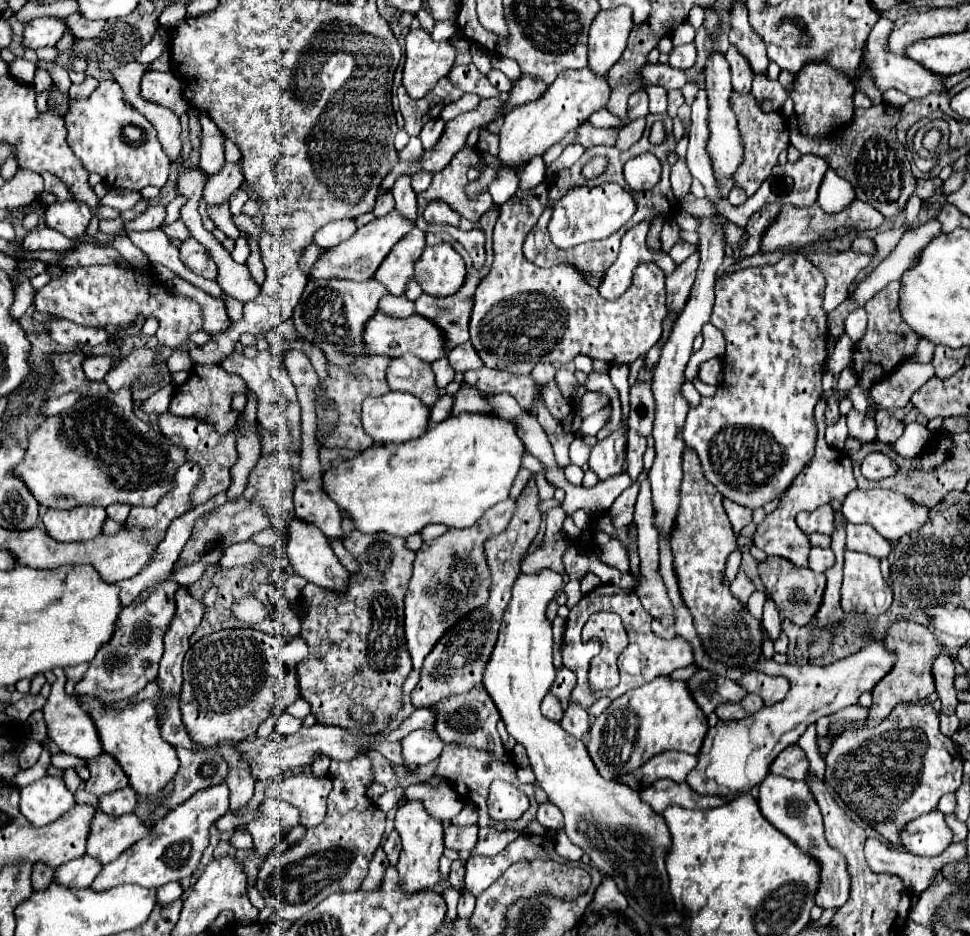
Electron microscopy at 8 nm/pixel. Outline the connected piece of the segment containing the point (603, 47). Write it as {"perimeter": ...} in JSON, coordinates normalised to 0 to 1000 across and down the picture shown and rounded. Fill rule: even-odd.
{"perimeter":[[[640,6],[630,13],[618,13],[607,32],[607,75],[611,79],[626,79],[640,62],[651,34],[651,13]]]}

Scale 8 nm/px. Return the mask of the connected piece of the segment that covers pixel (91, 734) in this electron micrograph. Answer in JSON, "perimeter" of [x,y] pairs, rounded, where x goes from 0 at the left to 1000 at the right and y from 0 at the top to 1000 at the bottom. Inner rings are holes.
{"perimeter":[[[63,714],[54,716],[59,722],[57,731],[53,733],[53,744],[48,746],[48,752],[44,756],[46,761],[46,771],[48,771],[48,786],[61,797],[61,801],[75,806],[79,810],[98,810],[106,803],[104,795],[102,795],[102,786],[100,780],[96,778],[96,769],[92,767],[92,763],[81,754],[81,750],[73,744],[67,744],[67,718]]]}

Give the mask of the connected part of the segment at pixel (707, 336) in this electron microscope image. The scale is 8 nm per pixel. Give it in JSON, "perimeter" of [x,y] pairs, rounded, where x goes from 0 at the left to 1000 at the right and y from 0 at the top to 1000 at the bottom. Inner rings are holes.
{"perimeter":[[[727,346],[725,348],[725,370],[716,380],[712,380],[708,395],[706,395],[708,406],[714,408],[719,404],[721,391],[729,385],[735,385],[735,382],[741,382],[741,385],[747,382],[747,361],[743,359],[743,355],[735,346]]]}

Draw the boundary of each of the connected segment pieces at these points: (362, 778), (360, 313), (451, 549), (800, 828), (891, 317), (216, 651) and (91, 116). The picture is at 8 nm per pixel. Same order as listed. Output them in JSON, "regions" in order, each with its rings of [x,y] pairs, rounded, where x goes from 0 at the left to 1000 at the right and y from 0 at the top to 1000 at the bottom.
{"regions":[[[[380,808],[376,810],[362,810],[362,812],[341,812],[337,829],[343,835],[343,844],[337,853],[337,872],[327,882],[316,887],[314,895],[304,904],[286,915],[275,915],[267,927],[265,936],[265,951],[273,959],[275,968],[284,972],[284,976],[292,983],[306,983],[319,972],[323,972],[335,957],[347,955],[347,953],[366,953],[372,942],[378,936],[380,921],[385,917],[385,910],[391,906],[391,900],[395,895],[397,887],[397,868],[391,865],[382,855],[378,853],[380,840],[387,835],[385,827],[385,814]]],[[[341,297],[341,299],[319,301],[310,316],[310,323],[302,333],[304,350],[314,361],[323,361],[341,389],[358,393],[364,387],[366,378],[376,378],[374,350],[376,344],[387,335],[389,323],[397,314],[399,314],[397,306],[387,299],[364,301],[364,299]]],[[[519,534],[512,543],[504,543],[488,564],[463,564],[457,573],[436,581],[426,600],[426,613],[416,640],[418,682],[426,703],[426,716],[436,712],[436,705],[455,684],[455,679],[477,662],[484,654],[496,650],[504,641],[504,605],[498,590],[498,579],[523,564],[529,551],[531,534]]],[[[793,827],[785,840],[782,840],[782,863],[791,878],[795,878],[803,889],[807,889],[818,902],[822,902],[828,910],[834,910],[842,923],[846,923],[846,944],[842,949],[842,968],[853,970],[867,970],[875,962],[875,949],[877,949],[877,936],[873,932],[871,915],[867,910],[861,910],[851,897],[848,880],[846,880],[846,865],[842,863],[842,857],[838,855],[838,848],[834,848],[834,842],[830,833],[820,835],[807,829]]],[[[923,299],[921,303],[914,303],[912,310],[904,312],[900,321],[892,325],[892,333],[896,340],[894,353],[892,353],[892,359],[886,365],[881,365],[881,374],[879,374],[879,395],[890,417],[896,417],[900,410],[916,402],[929,387],[941,382],[945,376],[945,368],[949,359],[945,359],[945,355],[941,355],[929,342],[929,335],[925,333],[927,310],[929,310],[929,299]]],[[[242,671],[209,679],[195,692],[189,707],[189,739],[185,759],[195,788],[205,797],[205,801],[224,797],[230,791],[244,795],[263,784],[265,776],[279,763],[284,741],[279,741],[277,735],[273,735],[273,739],[267,735],[273,724],[284,724],[292,731],[296,718],[284,703],[290,690],[292,686],[288,682],[273,675]]],[[[116,85],[104,88],[92,105],[71,107],[67,135],[75,165],[92,184],[100,184],[112,201],[145,205],[149,199],[170,199],[176,175],[162,150],[162,141],[145,120],[129,109],[125,94]]]]}

